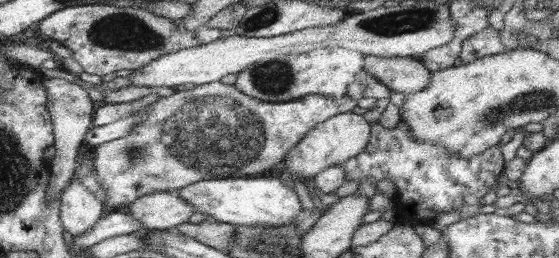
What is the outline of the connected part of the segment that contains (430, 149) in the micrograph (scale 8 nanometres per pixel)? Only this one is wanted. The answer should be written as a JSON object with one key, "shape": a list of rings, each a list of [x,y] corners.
{"shape":[[[400,122],[395,129],[387,129],[381,123],[371,123],[370,125],[373,135],[370,137],[369,147],[359,156],[347,160],[342,166],[347,181],[356,181],[358,185],[366,178],[371,177],[377,182],[387,179],[395,185],[397,192],[394,197],[394,210],[397,215],[393,225],[417,223],[433,226],[440,215],[457,212],[461,214],[462,219],[480,215],[479,208],[483,206],[481,199],[485,193],[489,193],[493,189],[493,185],[497,183],[497,175],[501,173],[501,169],[505,165],[503,153],[499,151],[500,145],[495,148],[487,148],[485,152],[471,156],[469,159],[461,159],[458,157],[458,153],[449,152],[441,144],[417,142],[415,138],[411,138],[411,130],[403,122]]]}

